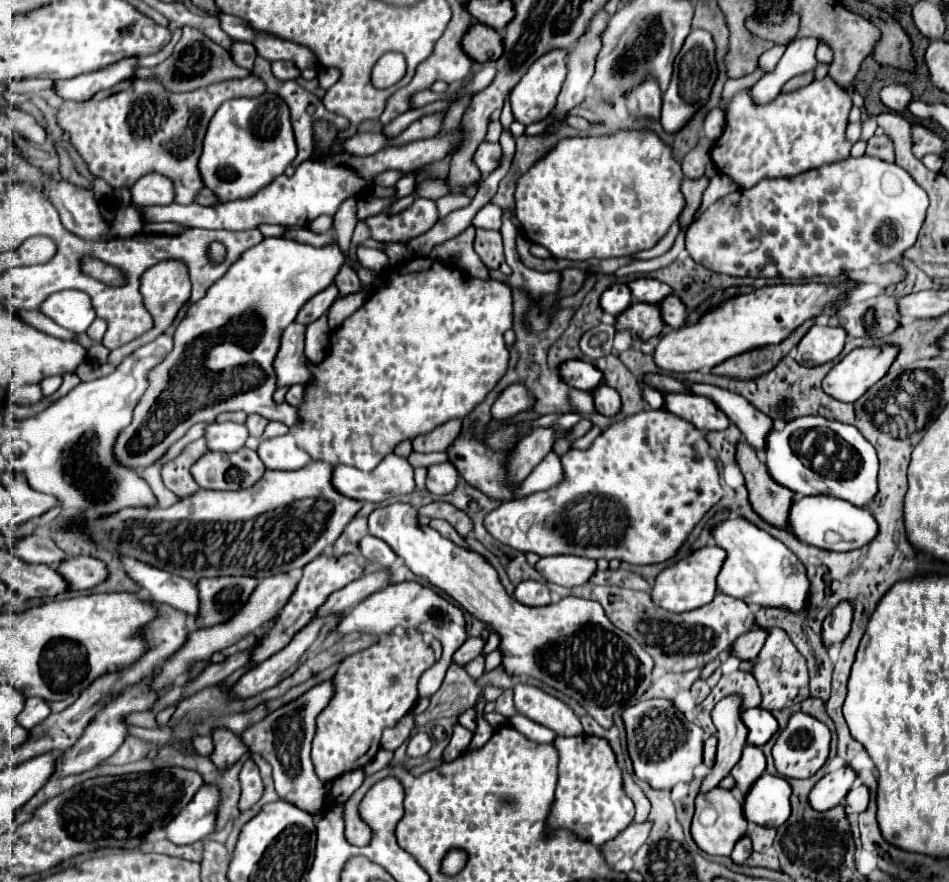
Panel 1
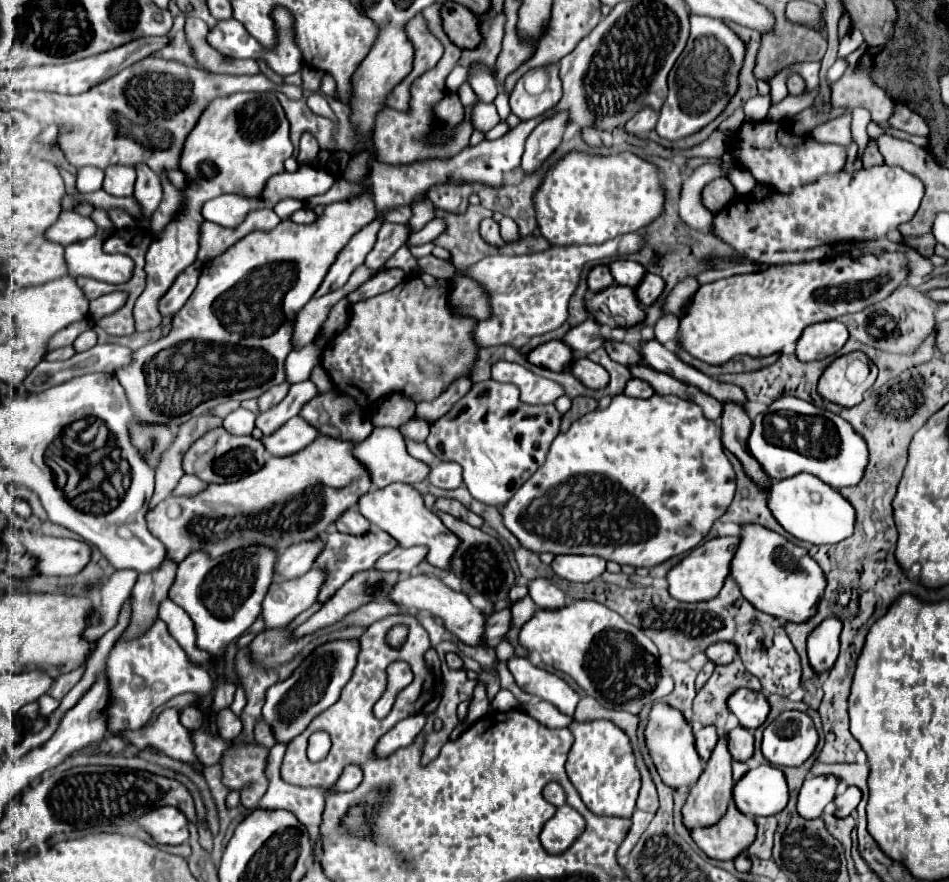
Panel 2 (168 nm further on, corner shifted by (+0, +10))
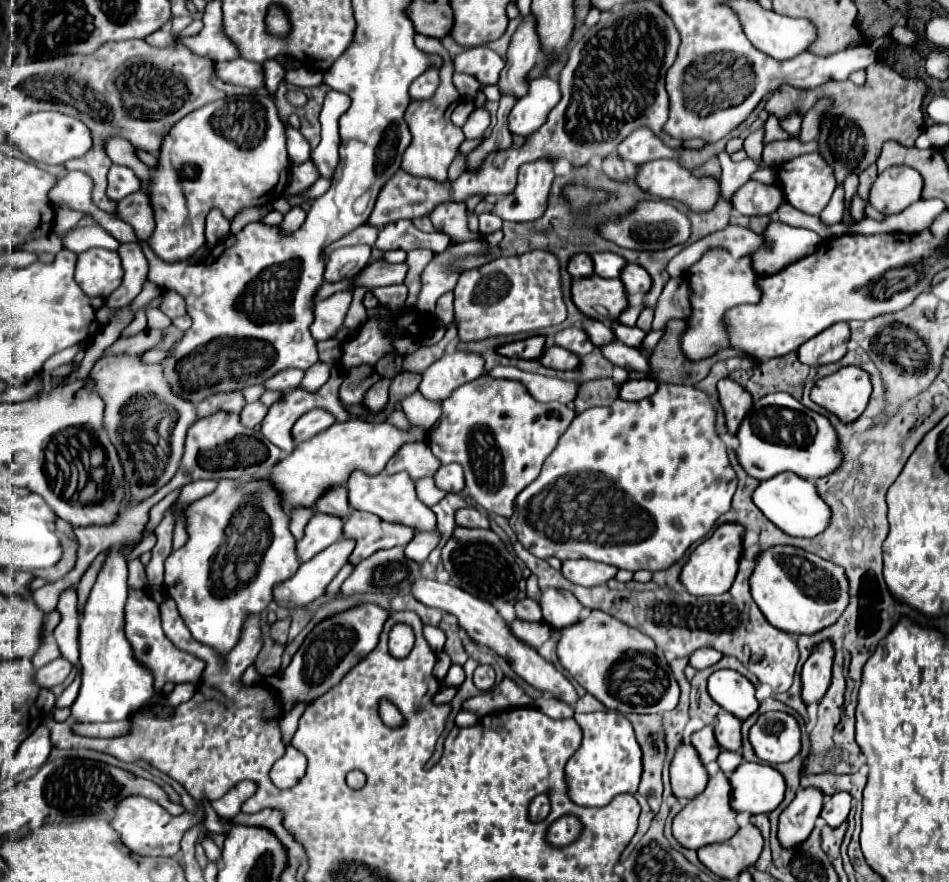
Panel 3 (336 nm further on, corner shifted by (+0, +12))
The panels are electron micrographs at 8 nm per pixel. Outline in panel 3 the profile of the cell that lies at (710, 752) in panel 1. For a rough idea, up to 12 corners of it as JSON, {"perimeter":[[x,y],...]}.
{"perimeter":[[713,728],[691,736],[691,744],[699,752],[703,764],[717,760],[721,748]]}

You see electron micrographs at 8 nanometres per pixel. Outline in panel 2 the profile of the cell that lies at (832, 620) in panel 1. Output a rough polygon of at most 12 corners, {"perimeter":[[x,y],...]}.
{"perimeter":[[827,618],[807,640],[811,668],[829,672],[839,654],[841,622]]}

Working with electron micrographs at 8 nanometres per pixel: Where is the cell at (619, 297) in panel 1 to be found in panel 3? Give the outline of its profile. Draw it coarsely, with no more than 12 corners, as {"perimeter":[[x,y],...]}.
{"perimeter":[[587,254],[573,256],[567,270],[573,278],[595,274]]}

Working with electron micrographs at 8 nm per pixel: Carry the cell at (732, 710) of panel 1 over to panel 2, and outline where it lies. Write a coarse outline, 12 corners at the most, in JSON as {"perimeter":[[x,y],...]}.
{"perimeter":[[719,738],[681,810],[683,824],[717,824],[731,802],[731,754]]}

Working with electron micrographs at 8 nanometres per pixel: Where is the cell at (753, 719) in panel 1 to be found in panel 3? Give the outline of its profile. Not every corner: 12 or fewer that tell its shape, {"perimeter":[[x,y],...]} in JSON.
{"perimeter":[[735,670],[709,678],[711,698],[739,720],[759,710],[755,686]]}

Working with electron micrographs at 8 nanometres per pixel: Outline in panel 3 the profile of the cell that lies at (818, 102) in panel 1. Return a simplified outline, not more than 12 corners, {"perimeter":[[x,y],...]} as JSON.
{"perimeter":[[819,154],[777,168],[787,202],[821,214],[837,182]]}

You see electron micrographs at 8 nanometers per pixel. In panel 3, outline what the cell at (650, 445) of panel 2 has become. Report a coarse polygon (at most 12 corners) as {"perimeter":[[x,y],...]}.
{"perimeter":[[695,386],[575,416],[509,518],[657,572],[731,510]]}

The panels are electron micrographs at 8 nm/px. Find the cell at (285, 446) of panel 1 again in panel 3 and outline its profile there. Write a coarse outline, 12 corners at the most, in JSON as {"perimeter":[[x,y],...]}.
{"perimeter":[[327,410],[303,414],[293,424],[293,442],[309,440],[327,430],[335,416]]}

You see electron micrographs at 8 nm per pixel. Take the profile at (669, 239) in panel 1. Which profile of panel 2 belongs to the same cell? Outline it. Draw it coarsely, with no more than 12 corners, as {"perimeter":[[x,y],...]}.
{"perimeter":[[593,246],[487,256],[461,274],[489,294],[479,348],[557,330],[583,266],[637,252]]}

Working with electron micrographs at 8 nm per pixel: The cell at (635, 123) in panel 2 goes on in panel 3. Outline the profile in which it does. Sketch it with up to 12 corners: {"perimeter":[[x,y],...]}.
{"perimeter":[[647,126],[617,146],[623,160],[645,164],[673,158],[673,150]]}

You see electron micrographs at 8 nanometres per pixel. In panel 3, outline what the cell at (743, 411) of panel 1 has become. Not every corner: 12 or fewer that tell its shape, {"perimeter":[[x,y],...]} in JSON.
{"perimeter":[[615,324],[615,338],[641,348],[645,332]]}

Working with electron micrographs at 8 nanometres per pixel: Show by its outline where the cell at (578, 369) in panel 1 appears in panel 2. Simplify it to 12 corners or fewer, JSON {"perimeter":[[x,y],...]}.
{"perimeter":[[561,340],[531,350],[527,360],[553,372],[571,364],[571,350]]}

